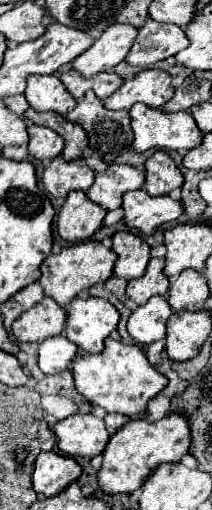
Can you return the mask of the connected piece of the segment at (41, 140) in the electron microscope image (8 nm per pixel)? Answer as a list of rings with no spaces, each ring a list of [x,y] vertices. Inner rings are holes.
[[[29,126],[29,154],[37,160],[53,160],[63,150],[63,138],[47,126]]]

